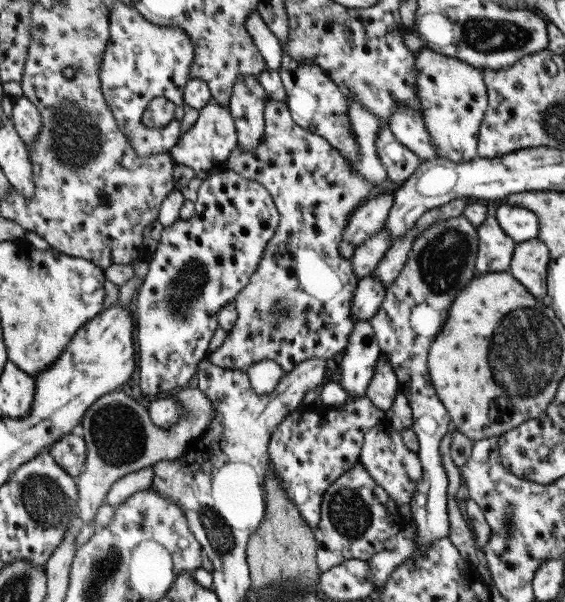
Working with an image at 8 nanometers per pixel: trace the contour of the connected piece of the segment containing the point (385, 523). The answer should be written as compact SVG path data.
M359 462L345 470L328 486L321 498L319 523L313 531L317 545L315 561L320 572L348 559L366 561L383 551L384 540L395 536L403 526L396 507L395 502L382 487L376 486Z

